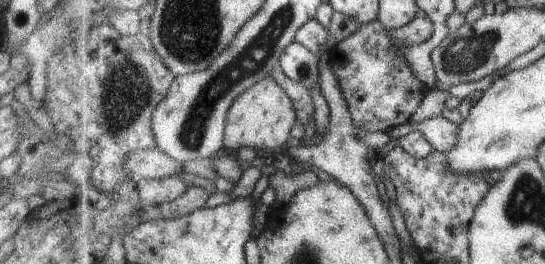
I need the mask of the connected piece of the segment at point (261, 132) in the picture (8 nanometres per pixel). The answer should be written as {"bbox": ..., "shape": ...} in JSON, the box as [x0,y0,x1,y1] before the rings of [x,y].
{"bbox":[225,75,298,153],"shape":[[[270,75],[260,83],[253,85],[232,105],[228,115],[225,148],[228,151],[237,152],[248,146],[256,151],[272,149],[279,153],[294,143],[293,129],[298,121],[298,109],[295,113],[292,97]]]}

